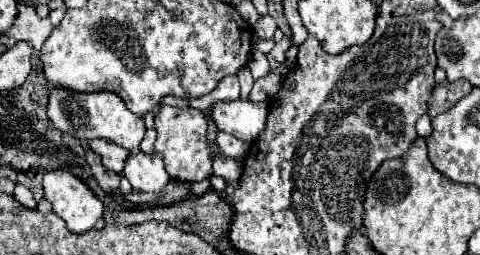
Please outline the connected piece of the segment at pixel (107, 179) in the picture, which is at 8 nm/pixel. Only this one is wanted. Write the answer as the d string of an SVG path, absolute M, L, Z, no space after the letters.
M90 148L86 150L86 162L90 164L90 170L92 170L92 176L96 178L96 182L102 186L102 190L106 192L114 192L118 186L120 186L120 174L116 172L110 172L102 166L100 162L100 156L96 152L92 152Z

